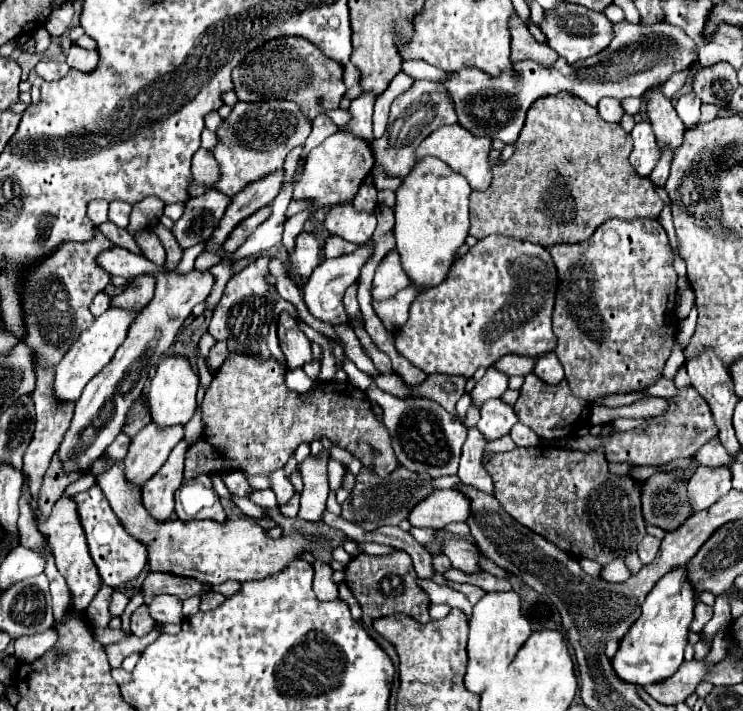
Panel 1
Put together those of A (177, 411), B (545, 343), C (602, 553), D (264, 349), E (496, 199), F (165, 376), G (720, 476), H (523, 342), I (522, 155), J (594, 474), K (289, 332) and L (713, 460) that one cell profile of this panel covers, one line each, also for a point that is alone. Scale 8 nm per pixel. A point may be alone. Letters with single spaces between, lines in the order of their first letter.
A F
B H
C J
D
E I
G
K
L

